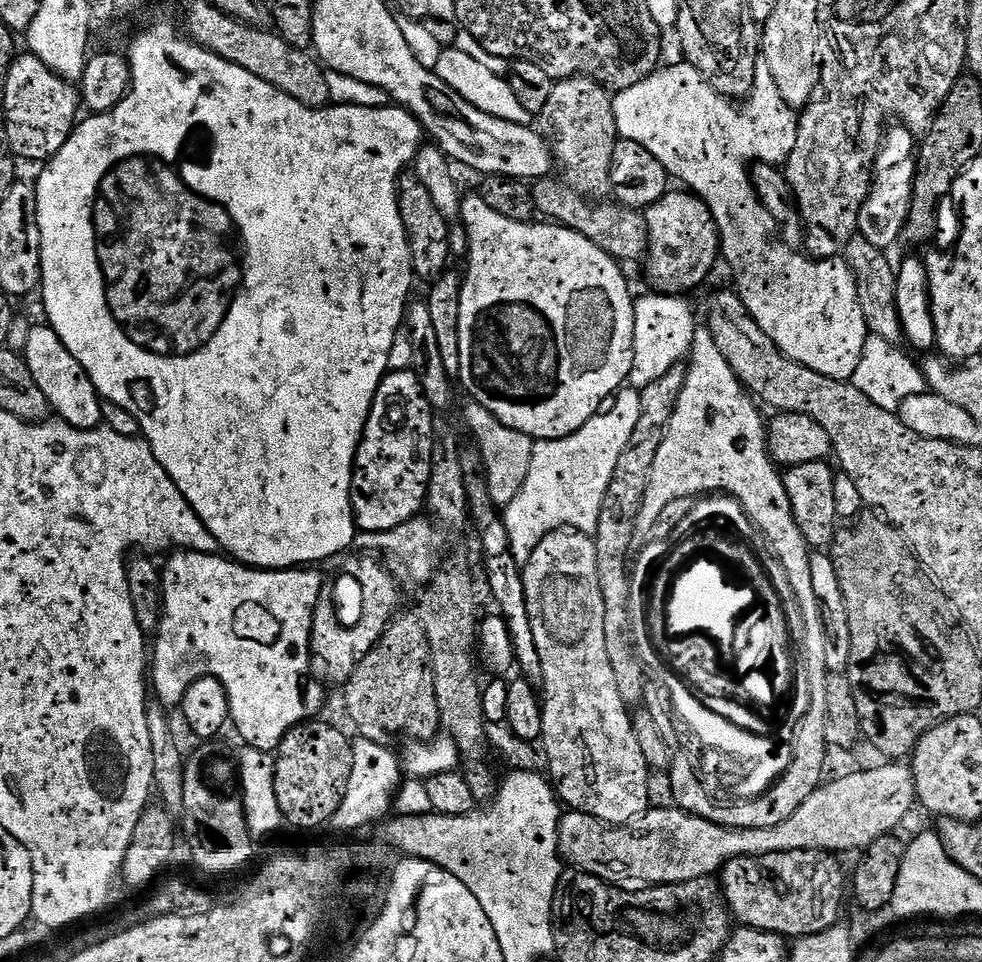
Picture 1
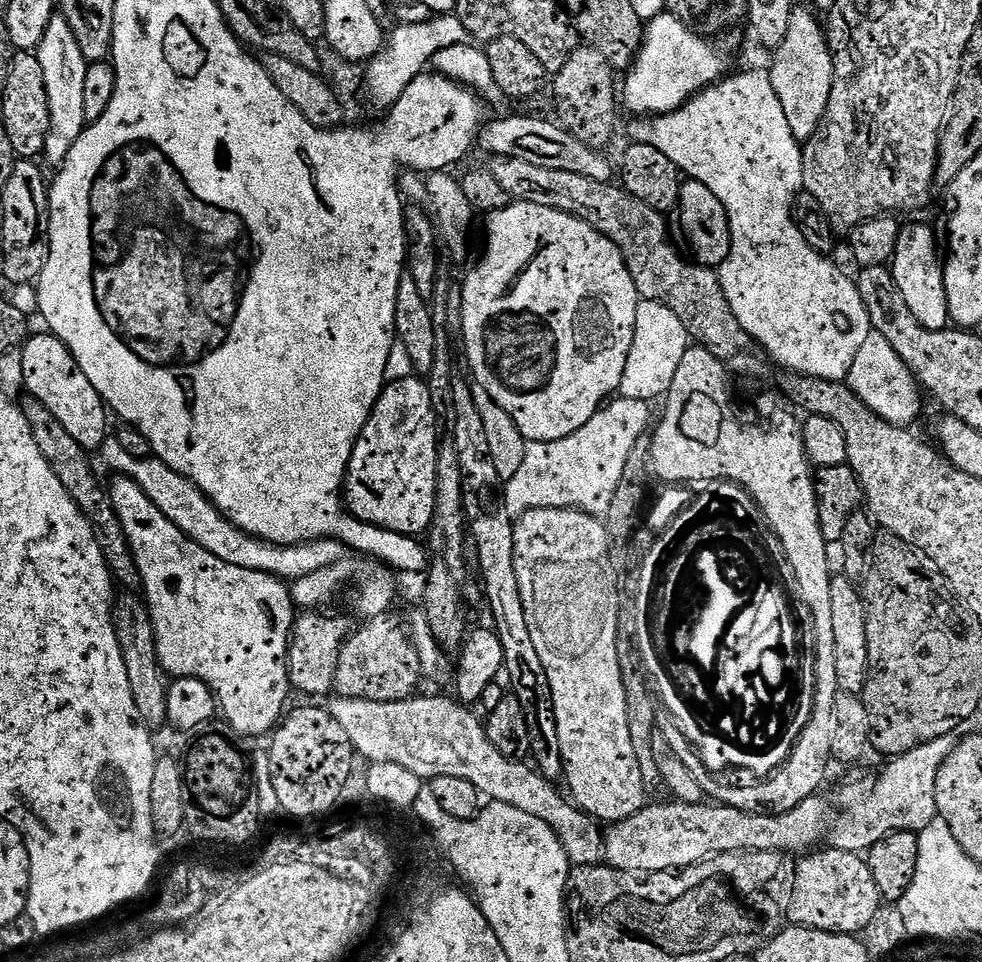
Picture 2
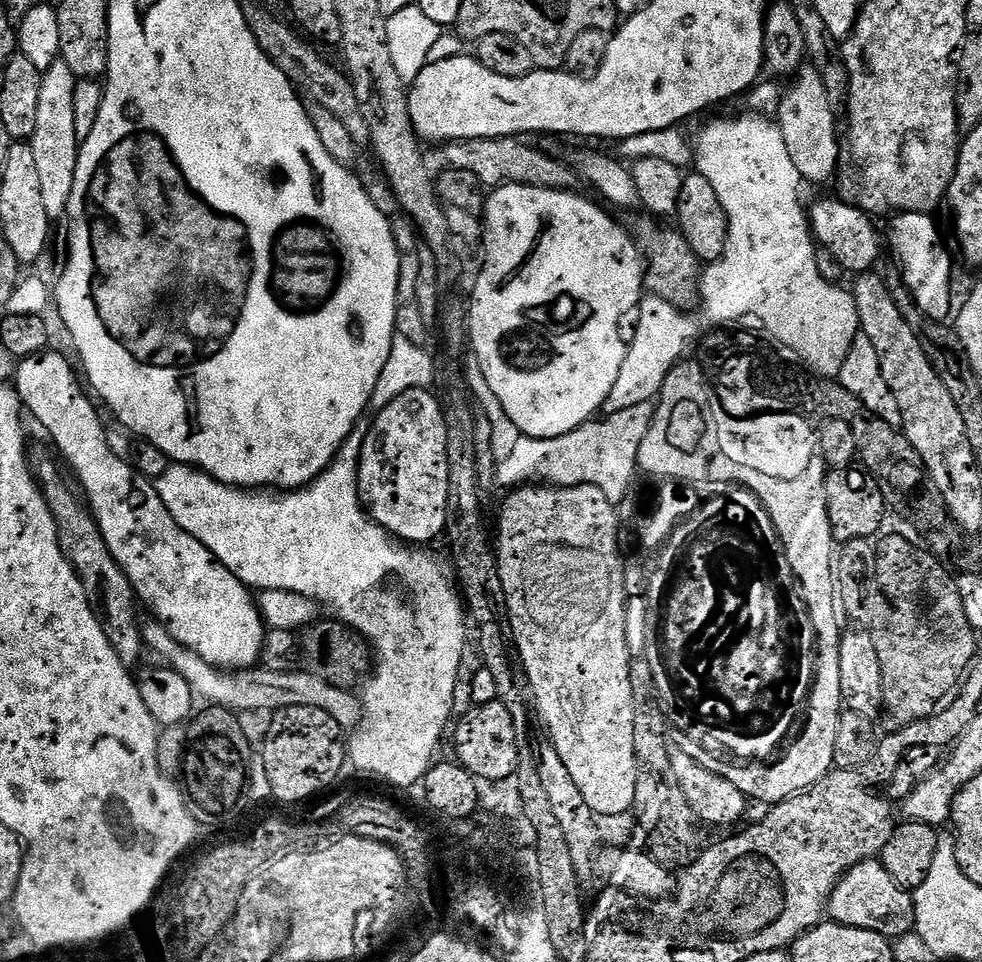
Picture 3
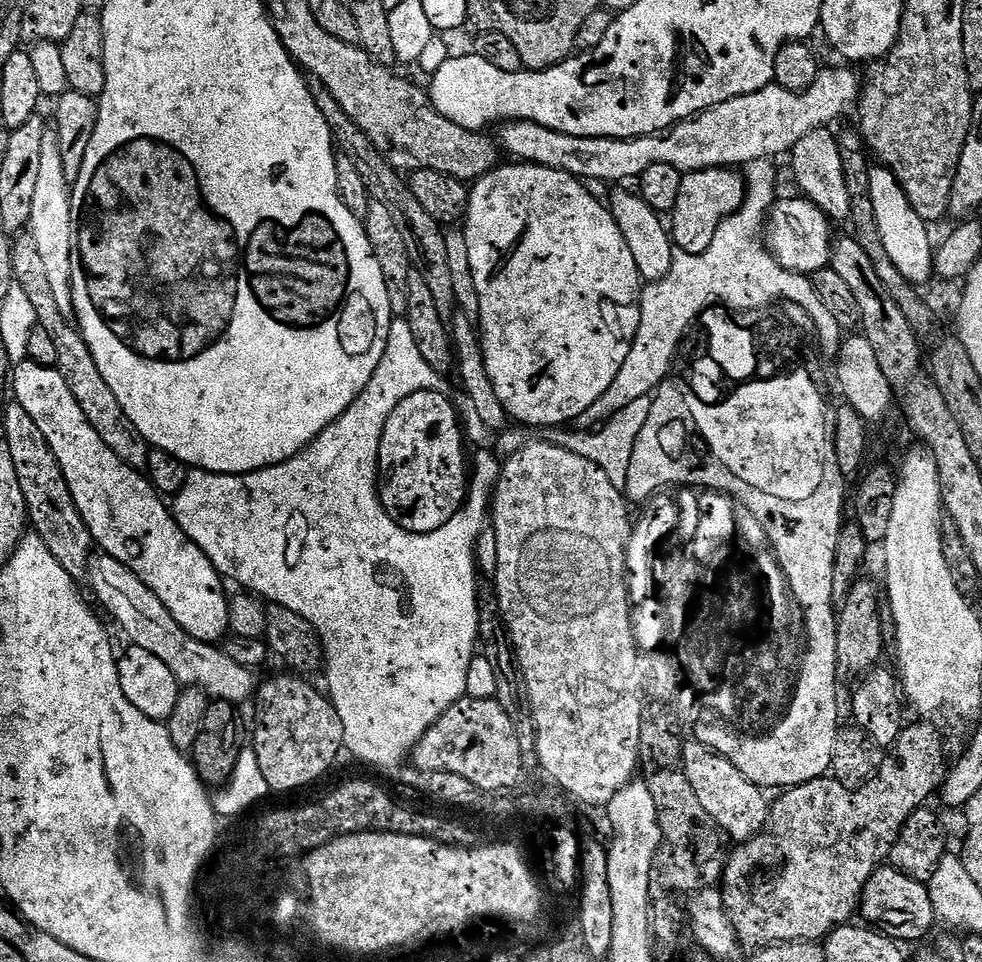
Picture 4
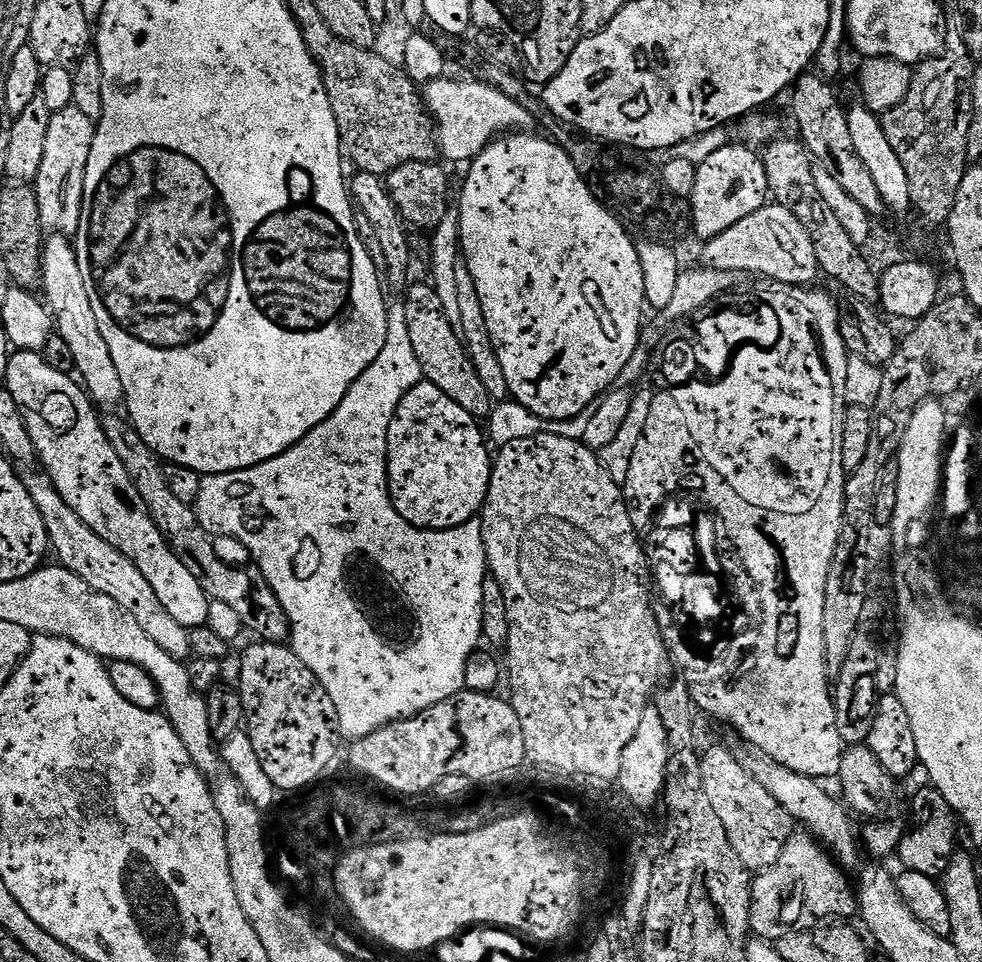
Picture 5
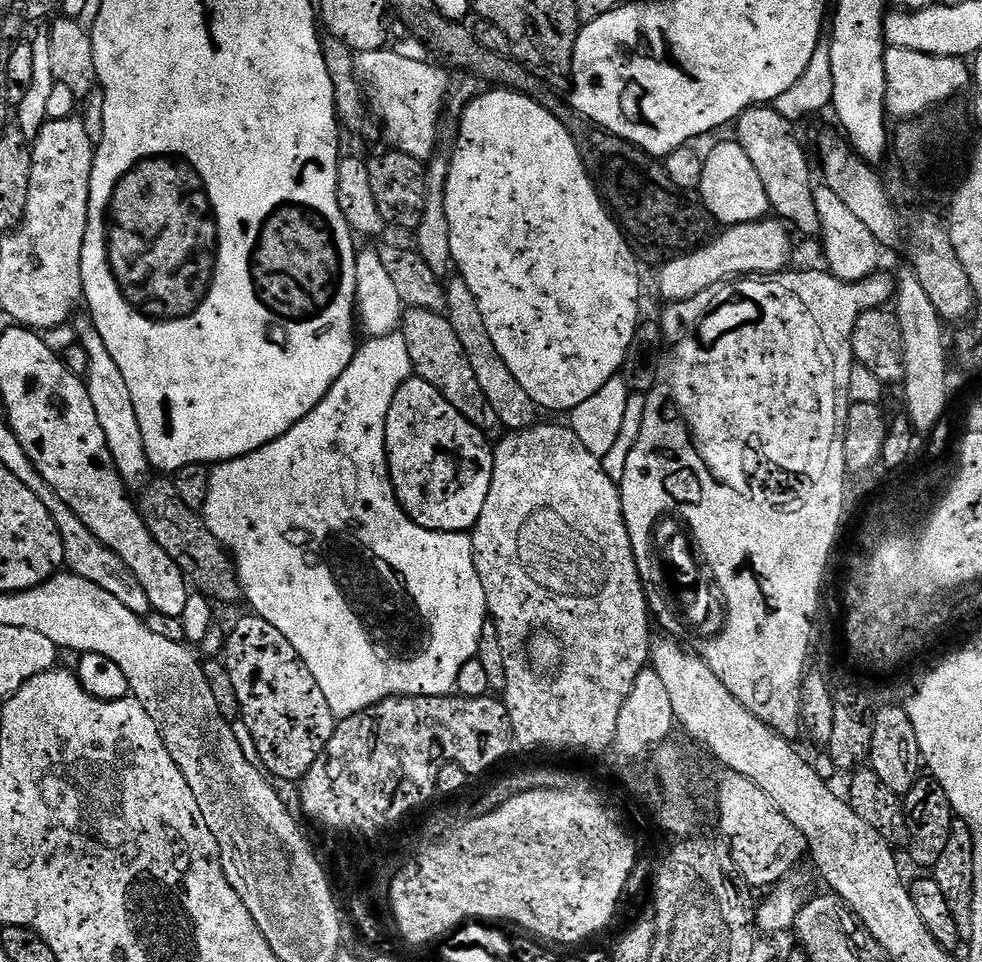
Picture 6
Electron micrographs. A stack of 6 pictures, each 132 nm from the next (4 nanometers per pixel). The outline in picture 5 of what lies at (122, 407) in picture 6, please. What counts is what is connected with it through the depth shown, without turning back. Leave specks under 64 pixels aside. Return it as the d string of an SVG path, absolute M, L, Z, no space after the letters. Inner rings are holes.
M52 234L44 241L44 286L43 299L48 311L52 313L55 335L62 337L70 345L74 353L75 375L79 383L86 389L93 405L105 404L108 410L124 399L122 378L118 378L118 370L114 367L114 357L110 355L110 346L106 346L106 338L102 338L102 330L98 326L98 318L90 303L90 294L86 290L86 281L82 278L82 270L78 267L78 258L73 241L69 237Z

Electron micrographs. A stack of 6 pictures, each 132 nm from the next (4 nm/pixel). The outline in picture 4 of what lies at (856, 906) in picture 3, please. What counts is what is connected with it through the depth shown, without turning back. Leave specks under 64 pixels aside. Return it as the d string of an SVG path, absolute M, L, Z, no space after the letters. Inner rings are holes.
M891 866L877 868L876 873L870 878L870 882L866 882L858 912L861 917L864 915L864 919L862 920L865 925L879 930L885 936L897 942L905 942L904 940L924 940L931 934L932 927L937 927L938 924L934 902L930 893L928 893L927 883L923 880L910 878Z

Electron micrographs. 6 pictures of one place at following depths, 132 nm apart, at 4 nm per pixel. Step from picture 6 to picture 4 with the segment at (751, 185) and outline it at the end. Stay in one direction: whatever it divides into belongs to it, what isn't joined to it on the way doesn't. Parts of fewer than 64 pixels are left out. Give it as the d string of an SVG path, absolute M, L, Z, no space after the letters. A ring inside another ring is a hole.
M707 168L682 175L682 187L678 190L678 206L670 213L670 235L673 245L680 252L691 256L710 250L718 226L728 216L736 213L744 205L744 177L731 168Z

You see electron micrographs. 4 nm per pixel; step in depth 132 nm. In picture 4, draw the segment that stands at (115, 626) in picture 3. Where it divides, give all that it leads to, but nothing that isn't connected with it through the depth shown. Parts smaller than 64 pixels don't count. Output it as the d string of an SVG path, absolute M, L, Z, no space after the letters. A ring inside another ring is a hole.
M9 404L2 427L6 430L6 446L10 446L10 459L18 474L18 486L22 486L22 498L28 507L31 531L46 542L50 554L62 562L73 580L87 581L94 541L86 522L82 522L82 514L78 514L78 506L74 506L74 494L70 494L70 486L66 486L66 474L62 474L58 458L54 458L54 450L50 450L50 442L46 442L42 430L38 430L34 418L30 418L20 404Z

